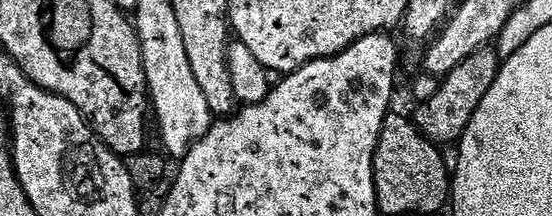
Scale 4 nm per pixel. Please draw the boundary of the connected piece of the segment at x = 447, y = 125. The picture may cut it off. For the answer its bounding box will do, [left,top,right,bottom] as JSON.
[412,48,503,144]

